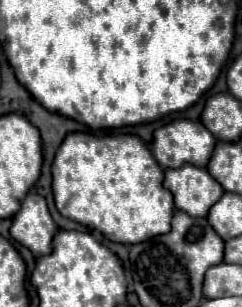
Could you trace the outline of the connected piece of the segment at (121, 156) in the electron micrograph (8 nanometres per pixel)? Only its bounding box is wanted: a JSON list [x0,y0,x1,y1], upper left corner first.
[52,131,174,243]

